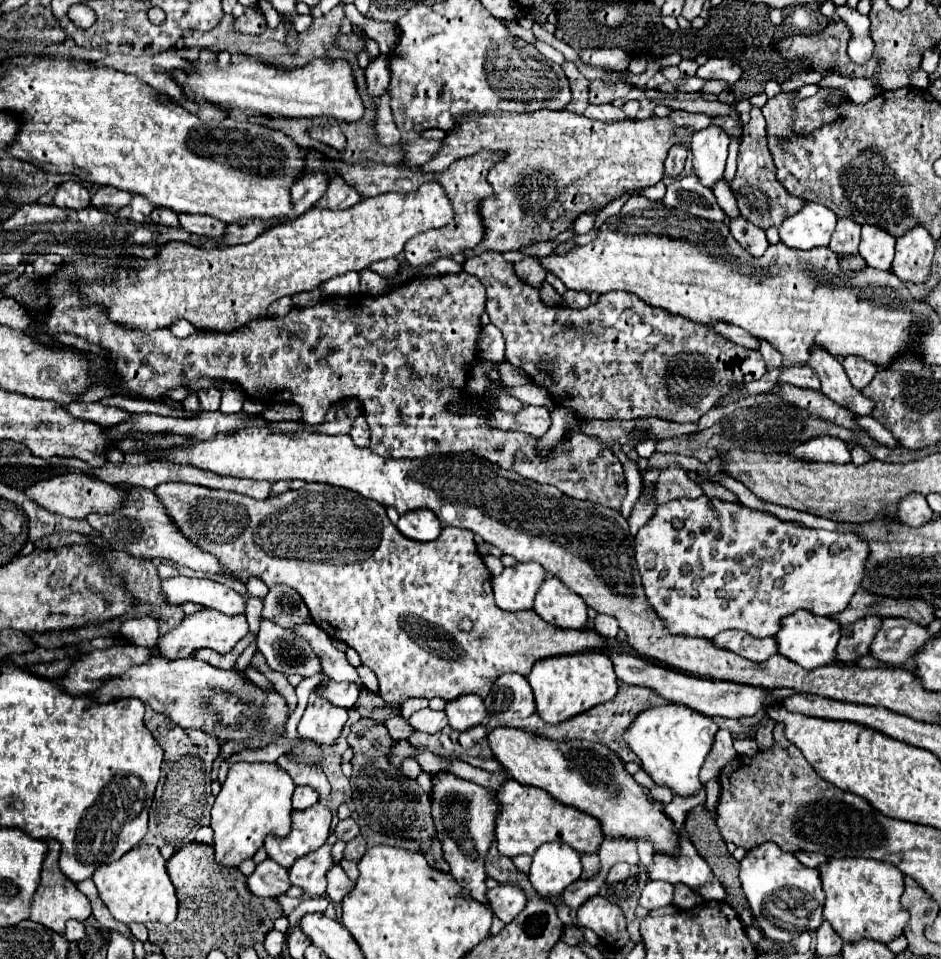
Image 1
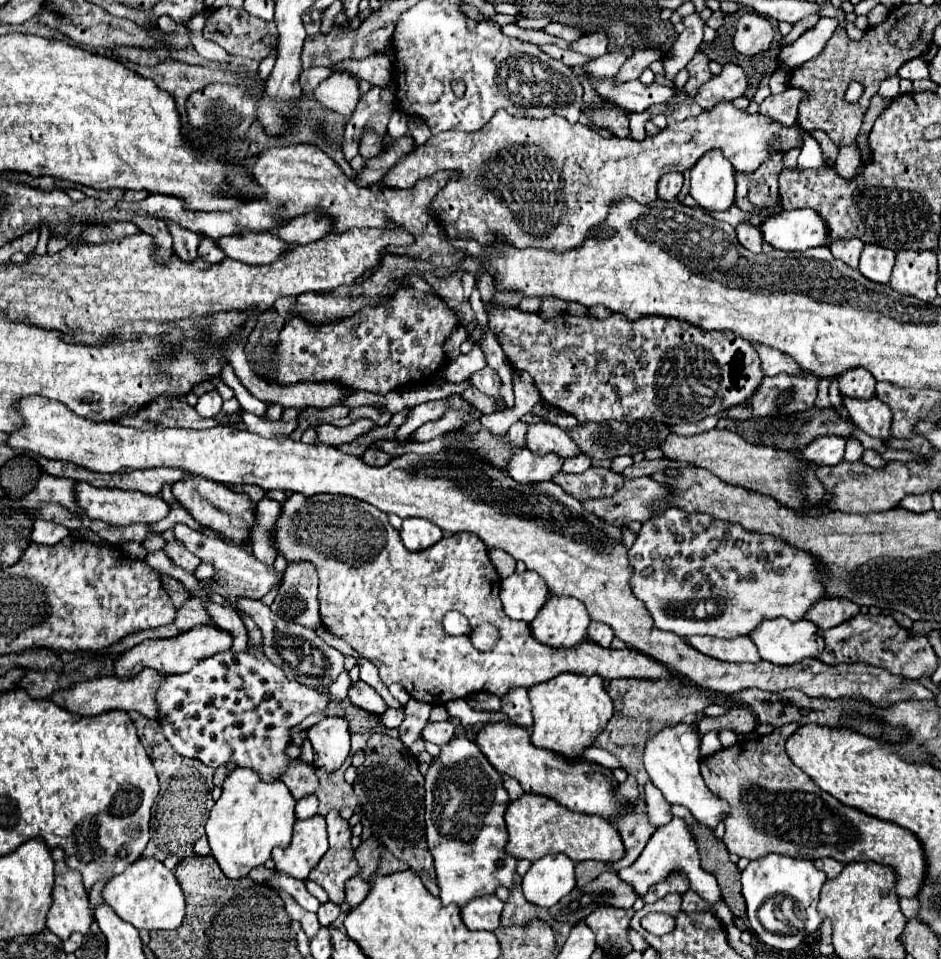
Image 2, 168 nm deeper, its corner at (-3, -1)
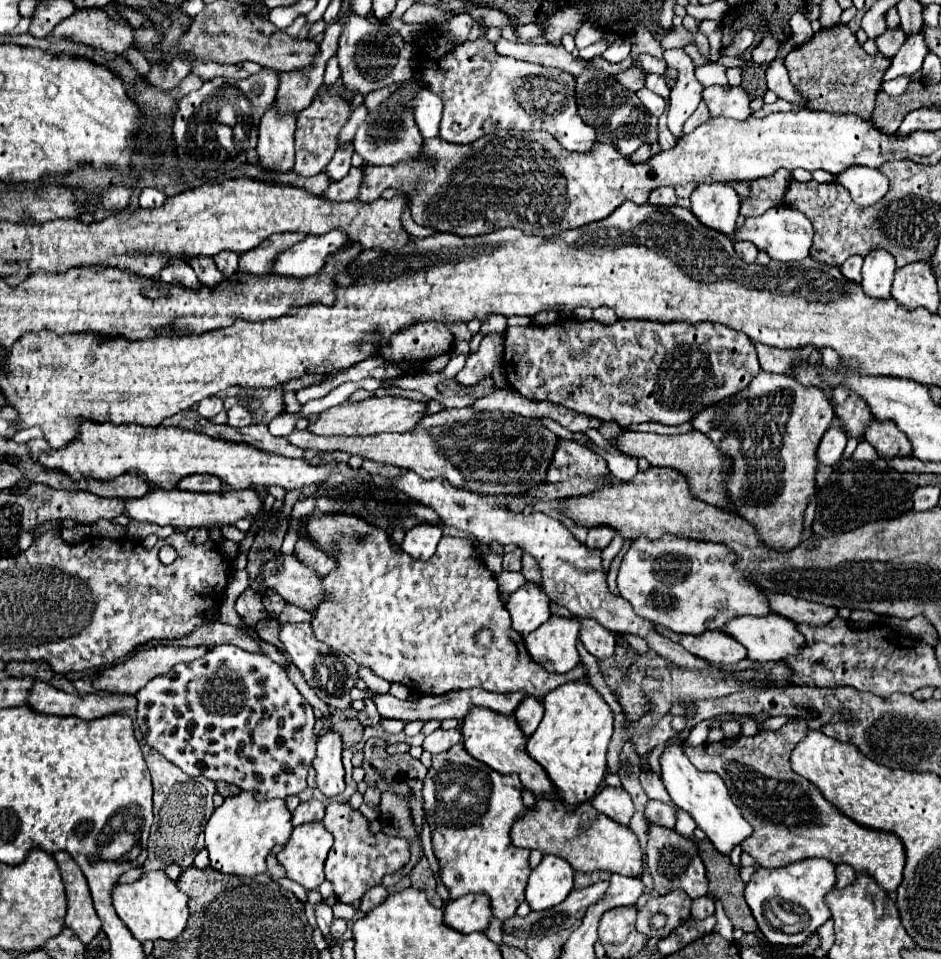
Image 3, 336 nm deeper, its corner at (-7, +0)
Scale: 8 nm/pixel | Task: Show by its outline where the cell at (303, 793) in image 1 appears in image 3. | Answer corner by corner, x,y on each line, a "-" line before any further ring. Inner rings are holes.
307,800
307,802
301,802
295,808
293,826
307,824
307,822
313,822
313,820
321,820
323,816
325,816
325,806
319,800

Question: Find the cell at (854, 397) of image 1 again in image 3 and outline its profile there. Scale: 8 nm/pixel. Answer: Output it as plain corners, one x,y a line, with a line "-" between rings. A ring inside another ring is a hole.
871,418
865,440
875,446
881,458
911,456
911,444
907,436
893,422
875,422
875,418

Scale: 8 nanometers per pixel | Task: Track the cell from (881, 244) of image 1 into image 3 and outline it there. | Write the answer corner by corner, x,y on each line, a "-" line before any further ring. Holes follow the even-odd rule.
873,250
871,254
867,254
863,262
863,280
861,280
865,294
873,298
889,298
893,272
895,258
891,258
887,250

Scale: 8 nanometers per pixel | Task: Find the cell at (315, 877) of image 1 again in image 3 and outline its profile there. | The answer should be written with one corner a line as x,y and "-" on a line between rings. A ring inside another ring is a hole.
331,802
327,806
323,824
335,838
335,844
325,860
325,878
333,884
333,890
339,902
353,904
371,886
381,884
383,874
397,872
401,866
409,862
409,844
405,838
385,836
381,832
371,834
367,828
369,822
363,818
359,810
353,810
349,804

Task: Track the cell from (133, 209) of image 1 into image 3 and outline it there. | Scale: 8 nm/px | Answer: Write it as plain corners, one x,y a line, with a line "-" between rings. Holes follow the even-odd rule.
171,258
167,262
167,266
159,272
159,280
161,282
179,282
183,286
189,286
189,288
197,288
199,286
199,280
193,272
193,268
185,262
185,260
179,260
179,258

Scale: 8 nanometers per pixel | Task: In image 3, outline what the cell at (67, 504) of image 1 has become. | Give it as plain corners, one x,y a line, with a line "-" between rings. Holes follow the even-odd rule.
155,488
143,498
125,500
125,516
137,522
153,522
159,526
175,526
175,528
197,528
197,526
209,526
209,524
235,524
241,518
251,516
253,520
261,514
263,502
259,500
257,492
253,490
227,490
223,494
197,494
197,492
183,492
183,490
161,490

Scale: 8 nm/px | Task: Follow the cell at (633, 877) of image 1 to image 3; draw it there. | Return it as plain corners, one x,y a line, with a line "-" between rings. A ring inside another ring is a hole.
599,880
587,888
573,890
561,904
553,908
547,908
543,912
531,912
525,918
513,916
503,922
503,932
513,932
521,938
527,938
527,936
545,936
545,934
571,928
585,916
591,904
603,898
603,894
607,892
607,886
609,886
609,880

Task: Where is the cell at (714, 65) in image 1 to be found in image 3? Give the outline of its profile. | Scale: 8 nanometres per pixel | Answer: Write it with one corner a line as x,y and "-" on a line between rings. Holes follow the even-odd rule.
709,86
703,90
703,100
711,116
745,120
751,116
749,96
741,86

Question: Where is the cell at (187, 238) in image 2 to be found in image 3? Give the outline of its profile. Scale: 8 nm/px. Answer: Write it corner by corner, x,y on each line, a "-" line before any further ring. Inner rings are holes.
193,256
189,260
191,268
195,270
199,282
207,284
207,286
215,286
219,284
219,278
223,278
223,274
217,270
217,266
213,264
213,258
203,258
203,256

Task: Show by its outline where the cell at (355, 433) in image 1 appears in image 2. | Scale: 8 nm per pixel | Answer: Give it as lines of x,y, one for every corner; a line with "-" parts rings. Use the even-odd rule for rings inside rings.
367,449
365,455
363,455
363,461
367,465
373,465
373,467
383,467
391,461
391,455
385,453
385,451
375,451
375,449

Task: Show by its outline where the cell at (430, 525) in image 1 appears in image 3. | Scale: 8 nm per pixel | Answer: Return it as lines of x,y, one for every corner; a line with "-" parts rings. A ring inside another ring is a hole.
423,522
407,530
401,550
405,550
409,556
417,560
429,560
435,554
435,548
441,538
443,538
441,526
429,526
429,522

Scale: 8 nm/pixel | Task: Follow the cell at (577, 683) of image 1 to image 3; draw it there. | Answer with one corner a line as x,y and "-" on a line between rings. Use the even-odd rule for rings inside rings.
585,680
565,682
551,690
551,694
543,698
543,706
545,716
535,734
529,736
527,752
545,768
559,790
557,794
573,808
575,804
591,798
605,778
605,754
613,732
613,710

